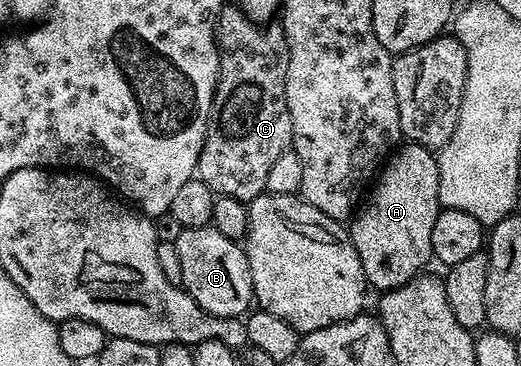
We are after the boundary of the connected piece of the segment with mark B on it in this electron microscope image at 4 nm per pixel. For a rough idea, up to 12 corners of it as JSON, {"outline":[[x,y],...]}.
{"outline":[[185,228],[182,288],[205,312],[243,318],[248,254],[216,228]]}

